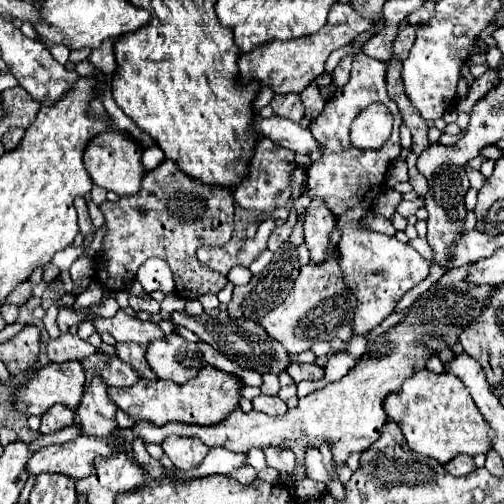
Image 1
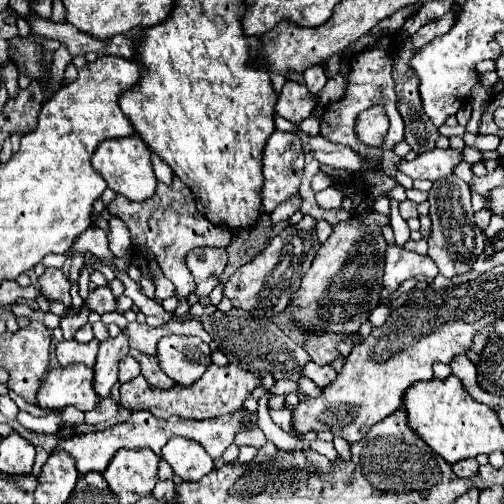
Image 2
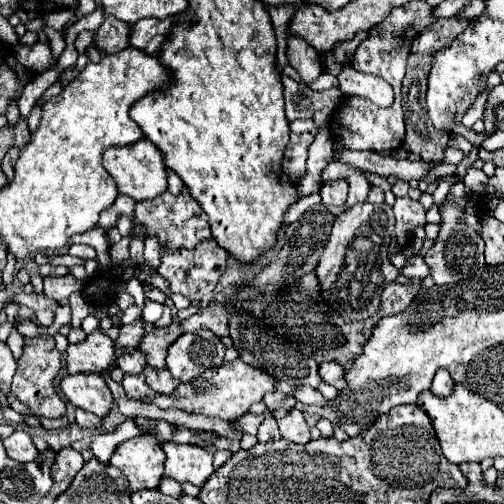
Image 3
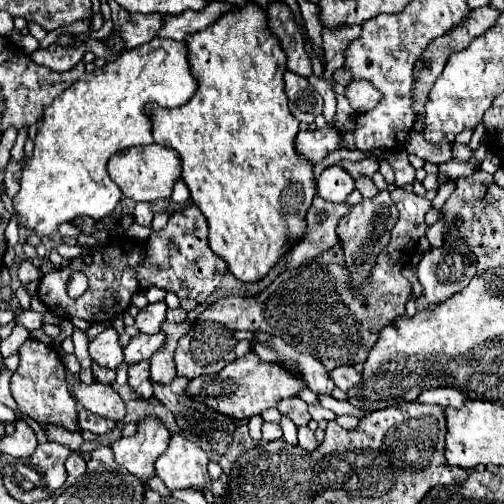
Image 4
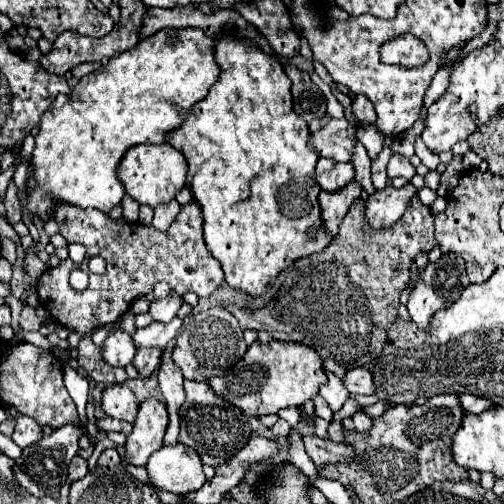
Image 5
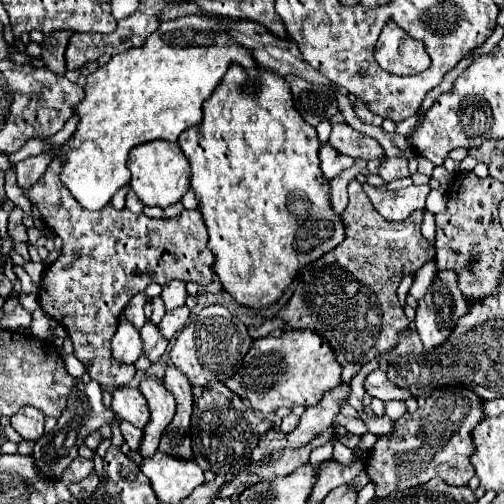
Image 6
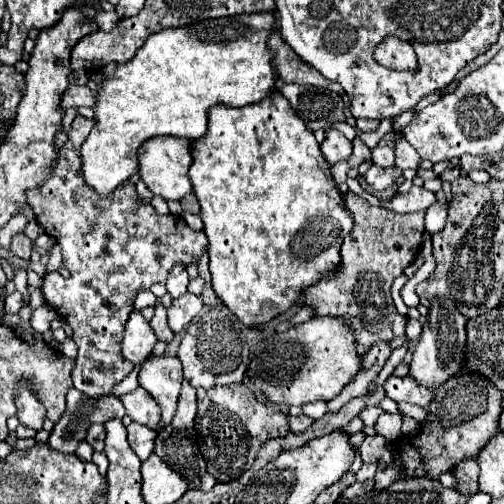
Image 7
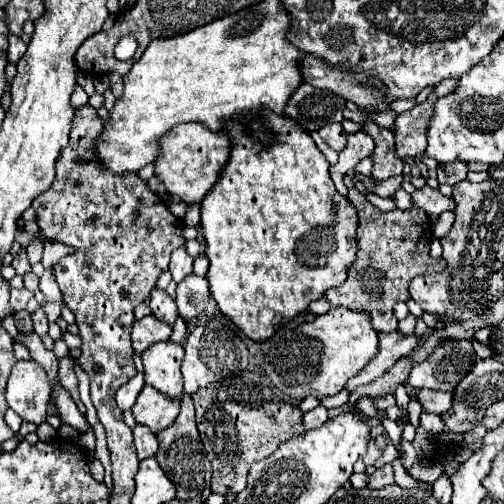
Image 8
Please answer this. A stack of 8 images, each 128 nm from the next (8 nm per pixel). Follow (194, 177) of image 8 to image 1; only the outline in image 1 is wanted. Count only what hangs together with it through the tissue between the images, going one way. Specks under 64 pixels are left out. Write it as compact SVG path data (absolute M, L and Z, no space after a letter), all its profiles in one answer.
M102 132L94 136L84 150L84 166L96 186L116 192L118 196L132 196L140 190L144 178L144 166L140 162L140 146L126 138L122 132Z

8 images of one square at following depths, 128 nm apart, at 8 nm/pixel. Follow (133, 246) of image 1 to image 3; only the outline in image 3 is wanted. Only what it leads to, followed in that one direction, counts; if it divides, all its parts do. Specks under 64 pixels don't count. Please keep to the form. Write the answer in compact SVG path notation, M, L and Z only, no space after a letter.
M184 186L180 196L172 196L170 192L162 192L154 200L140 200L134 206L134 222L144 226L148 236L156 236L160 246L166 250L178 250L178 248L194 248L198 242L212 238L208 220L198 206L198 202L190 196L188 188Z

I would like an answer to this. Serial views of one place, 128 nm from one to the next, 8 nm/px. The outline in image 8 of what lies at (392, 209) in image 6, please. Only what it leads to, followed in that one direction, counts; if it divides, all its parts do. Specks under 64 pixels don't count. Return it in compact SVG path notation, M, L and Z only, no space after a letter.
M424 186L420 190L414 190L412 194L412 206L424 210L428 216L438 216L444 210L454 210L456 204L452 198L442 196L438 190L432 190L430 186Z

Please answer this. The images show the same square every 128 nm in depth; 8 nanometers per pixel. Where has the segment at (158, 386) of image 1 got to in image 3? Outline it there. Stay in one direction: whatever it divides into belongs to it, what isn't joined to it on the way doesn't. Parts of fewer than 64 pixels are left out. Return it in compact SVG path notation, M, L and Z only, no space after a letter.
M234 360L234 362L226 362L222 366L210 368L208 372L204 372L204 376L200 376L188 384L180 384L180 388L176 388L176 392L172 392L170 396L152 392L145 382L143 373L136 374L136 376L124 376L122 388L128 398L150 402L150 404L156 404L158 408L170 406L170 408L178 408L178 410L184 410L190 414L204 414L204 416L216 416L222 420L236 420L242 414L246 414L254 402L260 402L266 392L274 390L274 378L268 376L266 372L260 372L260 370L240 362L240 360Z

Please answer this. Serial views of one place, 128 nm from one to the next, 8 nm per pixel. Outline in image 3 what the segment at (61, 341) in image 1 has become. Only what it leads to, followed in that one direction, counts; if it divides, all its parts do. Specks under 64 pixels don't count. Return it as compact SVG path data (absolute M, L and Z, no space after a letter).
M94 330L88 334L84 342L68 344L64 364L68 368L68 374L102 372L110 368L112 358L114 358L114 342L100 330Z

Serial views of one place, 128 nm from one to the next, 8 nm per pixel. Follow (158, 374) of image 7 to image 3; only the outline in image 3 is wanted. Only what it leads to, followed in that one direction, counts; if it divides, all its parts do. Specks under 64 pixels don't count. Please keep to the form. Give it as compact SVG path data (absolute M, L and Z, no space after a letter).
M150 434L120 444L108 464L120 468L130 482L130 490L138 492L146 488L158 488L164 474L164 458L166 456L160 440Z

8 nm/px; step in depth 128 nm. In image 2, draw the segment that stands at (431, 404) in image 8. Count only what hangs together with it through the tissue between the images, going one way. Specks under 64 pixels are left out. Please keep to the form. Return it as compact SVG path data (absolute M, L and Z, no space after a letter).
M308 362L304 364L304 376L310 378L316 386L324 388L328 386L334 378L336 378L336 370L332 366L320 366L320 364L314 364L314 362Z

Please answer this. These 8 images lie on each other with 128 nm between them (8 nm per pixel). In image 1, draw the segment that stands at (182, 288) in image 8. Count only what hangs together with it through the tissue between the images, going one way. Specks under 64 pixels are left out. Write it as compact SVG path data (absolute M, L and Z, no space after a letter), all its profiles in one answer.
M94 352L88 360L84 360L80 364L82 364L84 374L86 374L84 390L88 388L90 378L96 376L96 374L104 380L106 386L114 386L114 388L128 388L128 386L136 384L136 380L138 380L138 374L136 374L134 368L130 368L122 360L112 358L104 352Z

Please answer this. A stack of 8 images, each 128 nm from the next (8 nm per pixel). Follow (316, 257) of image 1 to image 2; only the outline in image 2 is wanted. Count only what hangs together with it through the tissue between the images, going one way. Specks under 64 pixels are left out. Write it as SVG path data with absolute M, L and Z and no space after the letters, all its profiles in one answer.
M330 186L330 188L322 190L322 192L316 192L316 202L318 202L318 206L322 210L340 208L342 206L342 194L334 186Z

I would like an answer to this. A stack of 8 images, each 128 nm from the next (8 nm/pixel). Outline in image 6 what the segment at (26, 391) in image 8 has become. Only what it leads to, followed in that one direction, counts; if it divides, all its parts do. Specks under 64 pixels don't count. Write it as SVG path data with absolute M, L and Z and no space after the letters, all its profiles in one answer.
M26 406L10 418L10 424L24 440L38 440L44 432L44 414L38 408Z

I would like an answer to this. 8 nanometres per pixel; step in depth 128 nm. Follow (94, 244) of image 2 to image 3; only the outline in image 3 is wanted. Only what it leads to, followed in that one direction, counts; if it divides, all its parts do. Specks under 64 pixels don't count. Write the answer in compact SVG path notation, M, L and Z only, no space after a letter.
M146 300L146 302L144 302L142 318L144 318L146 322L156 322L156 320L162 316L162 310L164 310L164 306L162 306L162 304L152 302L152 300Z

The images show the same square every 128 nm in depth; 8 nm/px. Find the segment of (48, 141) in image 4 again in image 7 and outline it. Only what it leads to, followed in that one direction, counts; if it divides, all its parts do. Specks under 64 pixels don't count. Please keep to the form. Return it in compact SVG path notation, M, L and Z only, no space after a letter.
M238 14L228 18L202 20L190 26L160 30L146 38L136 56L124 64L116 64L116 70L104 78L96 90L98 100L94 104L94 128L80 148L82 176L88 188L100 198L112 194L124 180L138 171L138 148L152 136L178 136L196 140L206 134L206 112L210 106L248 106L266 98L276 88L276 72L272 70L272 52L266 46L276 14Z

